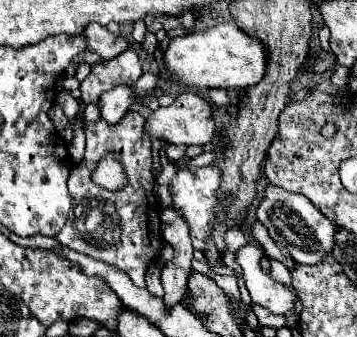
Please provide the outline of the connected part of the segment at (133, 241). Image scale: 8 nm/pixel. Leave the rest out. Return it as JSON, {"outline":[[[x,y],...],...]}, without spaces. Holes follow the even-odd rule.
{"outline":[[[129,112],[123,116],[123,122],[117,122],[115,126],[107,126],[107,122],[99,120],[83,128],[87,152],[83,162],[71,170],[69,178],[69,192],[73,196],[71,218],[55,236],[61,246],[69,250],[117,266],[139,288],[145,288],[145,272],[149,262],[163,250],[159,204],[154,192],[155,176],[151,172],[151,140],[147,138],[143,126],[143,116],[139,112]],[[107,152],[121,154],[121,160],[131,160],[131,184],[123,186],[119,192],[103,190],[91,182],[97,162],[105,158]]]}

